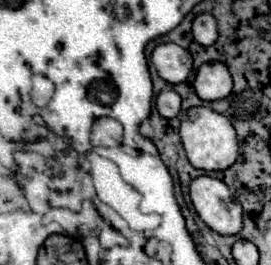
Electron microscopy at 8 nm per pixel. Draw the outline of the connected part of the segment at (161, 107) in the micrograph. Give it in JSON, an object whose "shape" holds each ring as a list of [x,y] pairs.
{"shape":[[[171,89],[171,91],[161,91],[161,93],[157,95],[157,99],[155,99],[155,107],[157,107],[157,111],[159,111],[161,117],[171,119],[171,117],[175,117],[175,115],[179,113],[179,109],[181,109],[181,97],[179,97],[173,89]]]}

